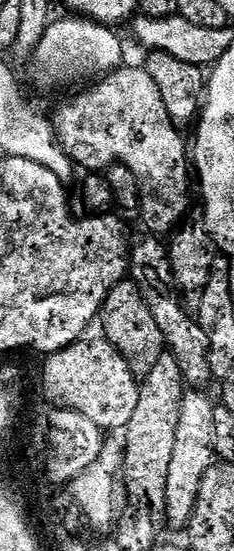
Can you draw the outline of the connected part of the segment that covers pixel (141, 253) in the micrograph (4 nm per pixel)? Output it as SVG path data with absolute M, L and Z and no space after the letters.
M146 235L143 241L138 241L135 245L133 242L128 253L128 277L137 285L140 295L144 295L148 311L156 315L156 323L160 323L160 331L166 336L169 352L174 354L176 363L180 363L180 371L187 386L202 391L207 388L206 384L211 384L212 381L208 367L208 339L198 326L197 320L187 312L183 302L176 296L170 254L167 246L158 241L161 240L157 236Z

